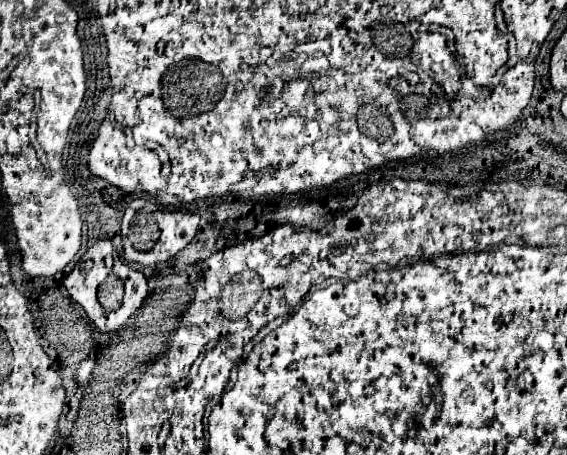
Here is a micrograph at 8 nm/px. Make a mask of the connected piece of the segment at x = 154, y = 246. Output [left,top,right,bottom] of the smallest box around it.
[121,199,199,265]

